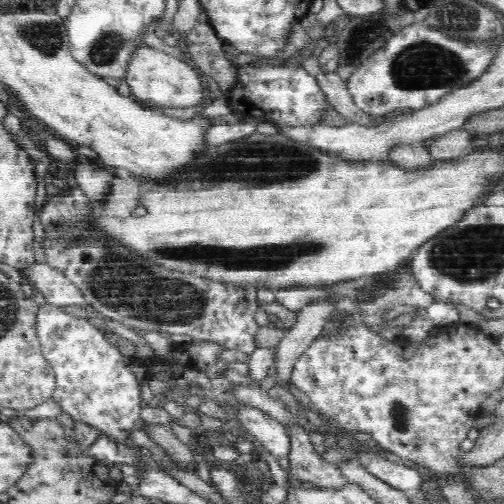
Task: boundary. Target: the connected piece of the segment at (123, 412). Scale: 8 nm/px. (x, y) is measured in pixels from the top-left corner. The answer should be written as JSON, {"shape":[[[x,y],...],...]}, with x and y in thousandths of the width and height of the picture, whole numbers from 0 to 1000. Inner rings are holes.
{"shape":[[[83,603],[73,611],[73,669],[89,716],[109,740],[103,794],[111,794],[127,821],[143,833],[171,839],[222,879],[270,885],[258,873],[258,853],[278,831],[282,778],[278,754],[258,734],[258,722],[230,685],[206,669],[206,659],[169,631],[123,619],[123,611]]]}

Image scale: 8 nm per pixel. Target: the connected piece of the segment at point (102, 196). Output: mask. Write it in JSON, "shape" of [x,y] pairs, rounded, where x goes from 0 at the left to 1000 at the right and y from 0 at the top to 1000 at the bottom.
{"shape":[[[161,317],[147,337],[145,353],[177,397],[188,405],[202,403],[210,395],[210,385],[218,381],[226,353],[222,345],[214,345],[218,337],[192,321]]]}

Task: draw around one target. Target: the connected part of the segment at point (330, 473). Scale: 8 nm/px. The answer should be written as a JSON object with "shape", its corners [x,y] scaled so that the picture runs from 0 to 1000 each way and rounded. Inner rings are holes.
{"shape":[[[589,839],[563,843],[577,861],[575,938],[599,958],[615,956],[621,966],[673,970],[690,960],[671,925],[647,919],[615,879],[613,861]]]}

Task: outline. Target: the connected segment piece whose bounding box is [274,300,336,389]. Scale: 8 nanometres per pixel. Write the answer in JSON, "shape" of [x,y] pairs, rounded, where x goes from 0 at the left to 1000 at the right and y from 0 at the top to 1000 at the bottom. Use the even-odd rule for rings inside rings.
{"shape":[[[623,595],[589,619],[587,643],[569,659],[550,688],[548,762],[567,772],[577,754],[581,722],[637,663],[645,661],[645,631],[665,607],[645,595]]]}

